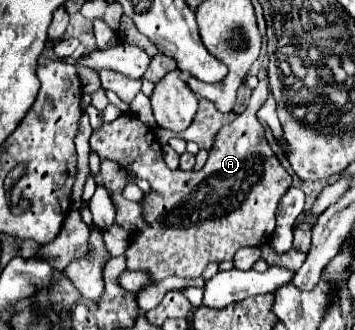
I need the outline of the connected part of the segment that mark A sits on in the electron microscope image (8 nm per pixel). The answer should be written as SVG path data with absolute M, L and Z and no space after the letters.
M263 69L247 109L217 133L201 171L171 171L163 161L153 131L135 115L123 113L99 131L93 131L89 145L101 161L115 161L127 173L151 185L151 193L143 197L143 217L151 227L135 233L133 243L125 251L127 269L149 273L151 283L171 275L197 279L209 263L231 261L241 247L259 247L269 241L275 231L277 203L291 187L291 175L269 147L265 127L257 119L257 111L267 95L269 85Z

